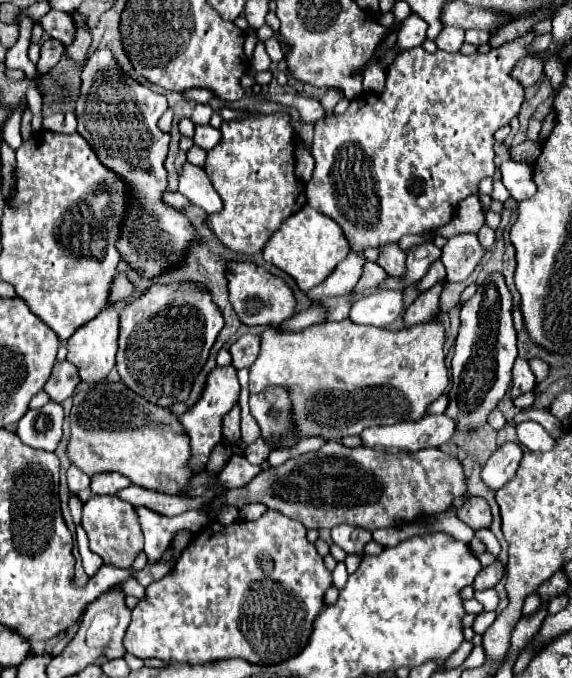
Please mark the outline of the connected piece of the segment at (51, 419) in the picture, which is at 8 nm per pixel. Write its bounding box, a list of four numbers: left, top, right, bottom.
[17,403,63,451]

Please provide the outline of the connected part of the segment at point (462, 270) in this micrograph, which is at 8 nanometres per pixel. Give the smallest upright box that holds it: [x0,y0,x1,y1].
[441,235,485,281]

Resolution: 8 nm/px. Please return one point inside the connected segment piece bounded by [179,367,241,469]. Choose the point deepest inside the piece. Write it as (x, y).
(202, 422)

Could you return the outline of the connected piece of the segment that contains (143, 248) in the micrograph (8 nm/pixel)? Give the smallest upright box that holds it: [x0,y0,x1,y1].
[75,47,195,279]

